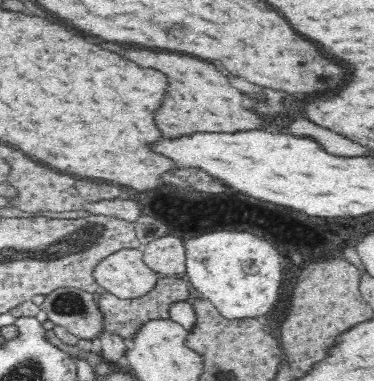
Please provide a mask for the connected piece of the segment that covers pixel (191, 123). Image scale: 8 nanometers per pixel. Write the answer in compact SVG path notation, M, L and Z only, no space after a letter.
M127 49L127 59L137 61L137 65L141 67L161 69L169 77L169 97L165 99L165 105L161 105L161 113L157 113L157 125L161 125L161 133L169 139L193 133L249 131L263 125L263 119L255 111L243 107L245 95L239 89L231 87L229 79L221 75L211 63L189 55L153 53L147 49Z

